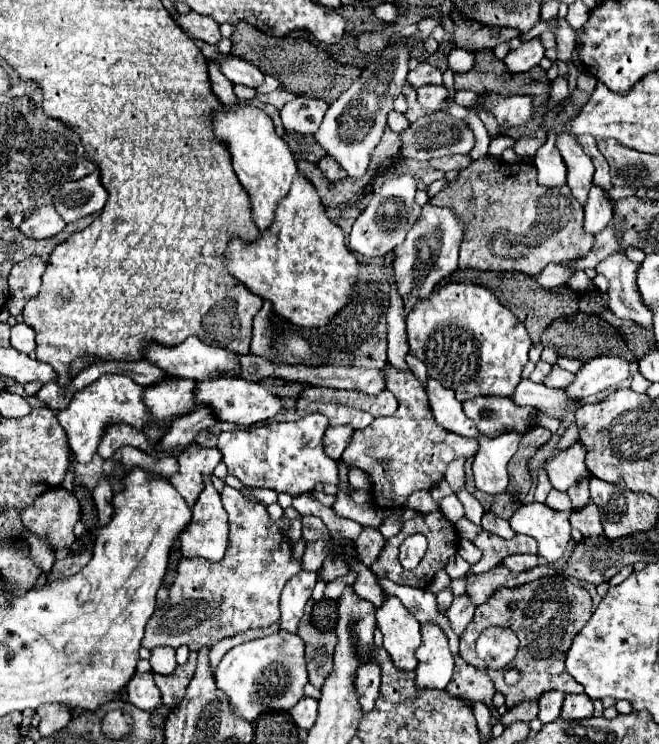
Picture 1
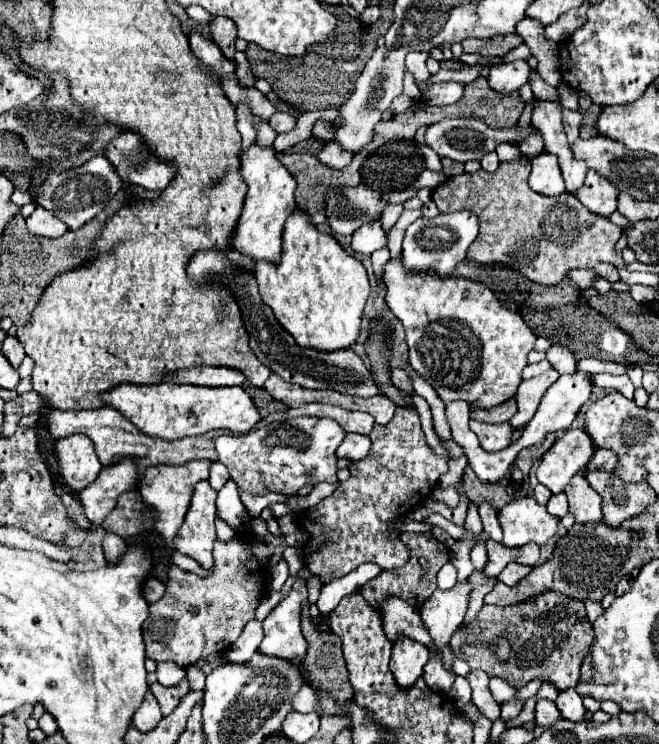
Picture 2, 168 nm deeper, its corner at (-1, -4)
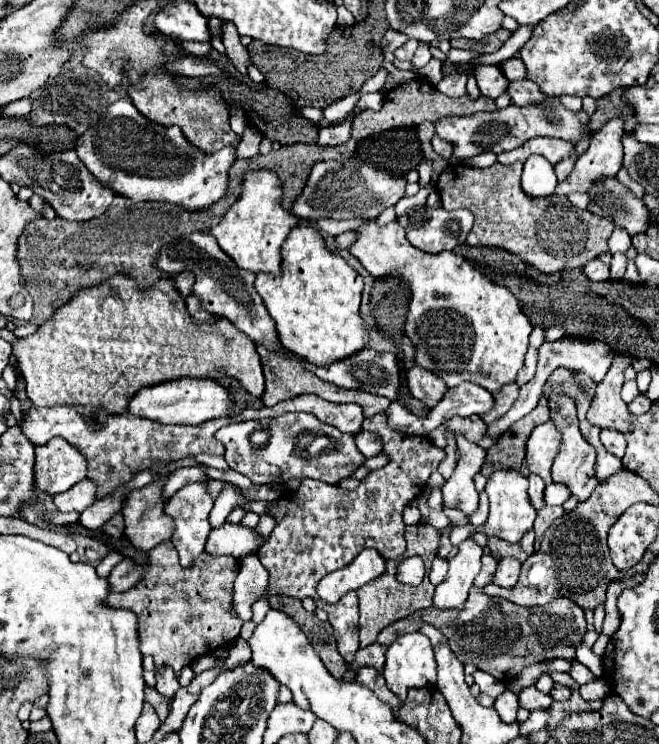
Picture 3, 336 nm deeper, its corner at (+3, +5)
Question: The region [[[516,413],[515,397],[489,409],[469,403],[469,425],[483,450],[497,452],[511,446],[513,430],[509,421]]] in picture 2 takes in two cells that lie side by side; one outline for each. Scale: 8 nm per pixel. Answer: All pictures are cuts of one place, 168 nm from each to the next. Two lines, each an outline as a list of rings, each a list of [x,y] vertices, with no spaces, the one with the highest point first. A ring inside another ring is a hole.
[[[515,397],[489,409],[475,405],[475,403],[469,403],[469,419],[479,420],[486,424],[509,422],[510,418],[512,418],[516,413],[517,402]]]
[[[469,419],[469,425],[486,452],[497,452],[497,450],[511,446],[513,430],[509,422],[486,424],[479,420]]]

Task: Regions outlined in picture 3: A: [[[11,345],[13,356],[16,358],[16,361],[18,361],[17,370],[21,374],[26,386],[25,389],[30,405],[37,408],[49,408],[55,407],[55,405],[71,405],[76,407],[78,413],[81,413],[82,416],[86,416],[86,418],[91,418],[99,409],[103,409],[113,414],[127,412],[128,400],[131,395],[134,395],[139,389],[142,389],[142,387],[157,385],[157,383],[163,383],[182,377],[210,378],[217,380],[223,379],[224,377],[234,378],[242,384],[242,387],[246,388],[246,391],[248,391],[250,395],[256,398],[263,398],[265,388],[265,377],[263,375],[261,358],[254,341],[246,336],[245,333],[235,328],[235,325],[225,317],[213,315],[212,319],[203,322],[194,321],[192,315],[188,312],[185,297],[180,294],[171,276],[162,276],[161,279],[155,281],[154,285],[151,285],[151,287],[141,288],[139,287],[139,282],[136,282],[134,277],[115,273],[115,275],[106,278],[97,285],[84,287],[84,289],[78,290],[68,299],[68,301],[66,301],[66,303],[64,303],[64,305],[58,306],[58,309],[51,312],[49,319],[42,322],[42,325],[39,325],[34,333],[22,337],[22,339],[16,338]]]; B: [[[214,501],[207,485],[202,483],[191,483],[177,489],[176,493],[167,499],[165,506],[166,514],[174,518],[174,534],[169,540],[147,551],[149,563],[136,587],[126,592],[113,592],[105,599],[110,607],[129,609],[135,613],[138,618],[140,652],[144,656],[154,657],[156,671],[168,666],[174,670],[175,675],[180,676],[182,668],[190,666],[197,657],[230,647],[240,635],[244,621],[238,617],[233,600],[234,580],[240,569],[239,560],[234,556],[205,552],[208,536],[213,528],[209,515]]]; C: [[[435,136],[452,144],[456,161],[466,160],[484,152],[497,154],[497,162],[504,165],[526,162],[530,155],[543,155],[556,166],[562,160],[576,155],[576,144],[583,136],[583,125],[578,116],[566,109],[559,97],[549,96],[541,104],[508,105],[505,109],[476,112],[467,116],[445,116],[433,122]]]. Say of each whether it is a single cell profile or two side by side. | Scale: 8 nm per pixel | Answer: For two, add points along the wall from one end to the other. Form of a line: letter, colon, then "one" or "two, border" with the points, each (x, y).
A: one
B: two, border (169, 539), (177, 553), (179, 562), (185, 567), (190, 566), (204, 552)
C: two, border (576, 142), (565, 138), (540, 135), (534, 136), (518, 146), (497, 154)

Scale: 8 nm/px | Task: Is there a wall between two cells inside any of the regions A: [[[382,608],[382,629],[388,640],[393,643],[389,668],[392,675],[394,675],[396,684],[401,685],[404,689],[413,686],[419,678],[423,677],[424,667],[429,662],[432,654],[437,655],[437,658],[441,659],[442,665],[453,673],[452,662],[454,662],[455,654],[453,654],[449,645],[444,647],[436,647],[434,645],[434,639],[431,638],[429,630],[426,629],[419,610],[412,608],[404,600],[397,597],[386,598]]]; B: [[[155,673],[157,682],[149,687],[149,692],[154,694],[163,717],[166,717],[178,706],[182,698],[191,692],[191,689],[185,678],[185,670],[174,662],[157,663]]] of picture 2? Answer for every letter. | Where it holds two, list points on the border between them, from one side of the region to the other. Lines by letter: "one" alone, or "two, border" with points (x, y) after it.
A: two, border (392, 642), (400, 636), (407, 636), (423, 644), (432, 653)
B: two, border (185, 678), (177, 685), (170, 687), (157, 682)

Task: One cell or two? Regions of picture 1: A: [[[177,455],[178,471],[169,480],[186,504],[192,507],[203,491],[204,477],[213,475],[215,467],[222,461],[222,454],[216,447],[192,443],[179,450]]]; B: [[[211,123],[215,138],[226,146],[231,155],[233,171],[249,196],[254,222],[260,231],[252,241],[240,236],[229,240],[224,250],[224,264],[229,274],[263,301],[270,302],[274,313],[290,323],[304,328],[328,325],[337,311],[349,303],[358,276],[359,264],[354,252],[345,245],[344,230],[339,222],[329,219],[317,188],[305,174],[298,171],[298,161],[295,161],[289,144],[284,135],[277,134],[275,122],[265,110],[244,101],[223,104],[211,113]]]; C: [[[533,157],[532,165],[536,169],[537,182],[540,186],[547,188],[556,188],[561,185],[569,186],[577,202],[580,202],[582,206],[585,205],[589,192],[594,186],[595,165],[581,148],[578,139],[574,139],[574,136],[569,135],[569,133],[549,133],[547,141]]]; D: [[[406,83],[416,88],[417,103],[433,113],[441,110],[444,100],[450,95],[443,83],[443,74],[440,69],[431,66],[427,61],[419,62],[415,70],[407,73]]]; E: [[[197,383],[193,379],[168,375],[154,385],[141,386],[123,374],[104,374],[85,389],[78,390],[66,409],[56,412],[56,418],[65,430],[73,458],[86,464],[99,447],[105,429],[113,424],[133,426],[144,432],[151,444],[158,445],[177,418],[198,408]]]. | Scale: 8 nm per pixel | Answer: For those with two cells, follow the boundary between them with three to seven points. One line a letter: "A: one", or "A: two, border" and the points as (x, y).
A: one
B: two, border (297, 170), (293, 176), (290, 188), (277, 202), (270, 224), (260, 231)
C: two, border (556, 134), (556, 148), (566, 166), (566, 184)
D: two, border (443, 85), (428, 83), (420, 85), (416, 89)
E: two, border (142, 386), (142, 401), (149, 415), (149, 419), (141, 428), (142, 430)

